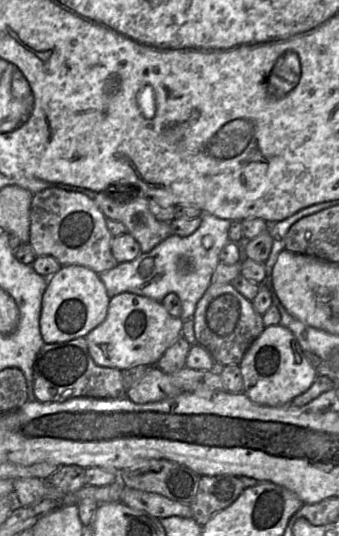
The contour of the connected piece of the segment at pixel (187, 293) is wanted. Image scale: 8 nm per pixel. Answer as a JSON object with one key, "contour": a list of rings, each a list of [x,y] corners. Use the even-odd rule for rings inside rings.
{"contour":[[[202,213],[200,218],[200,226],[191,235],[171,235],[151,251],[99,273],[108,296],[112,298],[120,293],[134,293],[161,302],[167,294],[174,293],[182,304],[180,318],[183,321],[192,318],[198,301],[211,284],[214,270],[220,263],[220,252],[229,242],[228,232],[232,222],[208,213]],[[207,235],[213,238],[213,245],[209,249],[202,245],[202,239]]]}

